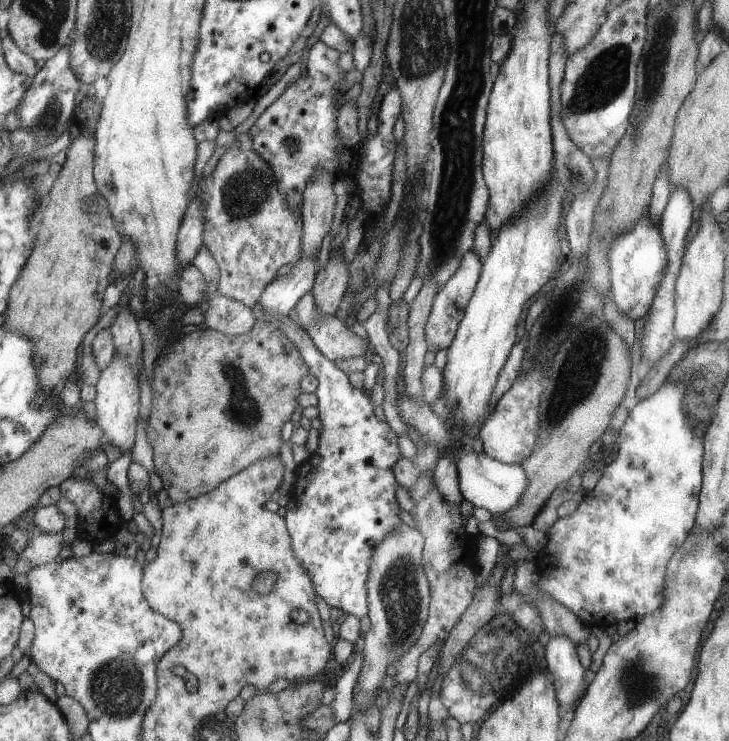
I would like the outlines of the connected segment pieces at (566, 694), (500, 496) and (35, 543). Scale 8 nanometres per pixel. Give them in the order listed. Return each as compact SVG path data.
M551 636L546 644L545 658L557 685L558 700L562 701L562 708L567 712L582 700L588 690L586 670L578 658L577 644L566 636Z
M464 445L460 448L460 456L456 458L456 468L458 468L459 489L463 498L476 508L485 508L494 518L518 506L530 484L521 465L500 462L496 458L490 458L488 454L477 453Z
M44 532L35 535L31 545L18 556L18 562L28 560L34 567L44 566L58 560L64 547L63 532Z

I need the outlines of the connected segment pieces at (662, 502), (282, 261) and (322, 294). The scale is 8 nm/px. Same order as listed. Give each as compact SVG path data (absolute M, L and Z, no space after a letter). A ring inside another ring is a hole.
M668 378L654 394L648 396L648 398L644 398L644 400L640 400L640 402L638 401L634 409L628 413L628 418L626 418L624 425L617 433L617 440L620 446L618 446L616 460L604 467L598 484L591 491L585 493L582 502L578 504L576 510L569 516L558 518L548 528L546 532L548 537L546 546L534 560L538 567L538 574L540 574L540 580L538 580L538 586L536 588L540 592L550 594L554 600L558 600L560 604L572 610L588 628L594 626L600 628L620 628L626 621L632 623L636 616L648 616L652 614L652 612L657 611L662 606L662 603L665 602L666 564L669 564L669 560L673 558L678 548L693 534L692 528L695 527L694 518L696 518L696 508L700 504L698 494L700 494L702 482L704 482L704 470L702 470L702 466L704 466L705 432L698 432L698 426L694 426L693 420L690 420L689 413L685 411L685 398L686 382Z
M238 143L228 147L211 174L200 177L197 187L206 218L203 244L208 246L220 269L217 292L252 308L278 270L301 259L302 213L290 212L285 193L278 188L273 165Z
M339 251L332 252L324 268L317 273L311 293L322 316L334 316L343 306L342 301L350 280L348 270L342 251Z

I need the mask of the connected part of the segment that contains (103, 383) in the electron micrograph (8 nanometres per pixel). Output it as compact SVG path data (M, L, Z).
M113 356L114 360L106 368L100 379L99 395L95 400L97 404L100 426L106 430L105 442L117 447L121 454L132 452L134 439L136 438L136 426L138 426L138 414L140 414L140 386L132 372L132 368L126 364L126 360Z

